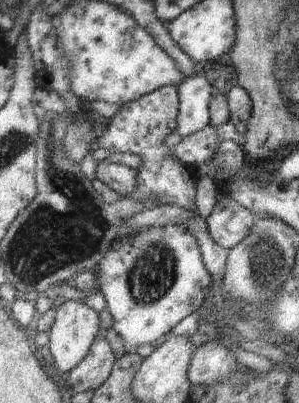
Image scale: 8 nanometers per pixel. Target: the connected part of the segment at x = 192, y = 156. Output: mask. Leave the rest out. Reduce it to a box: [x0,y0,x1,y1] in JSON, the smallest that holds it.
[172,126,222,165]

